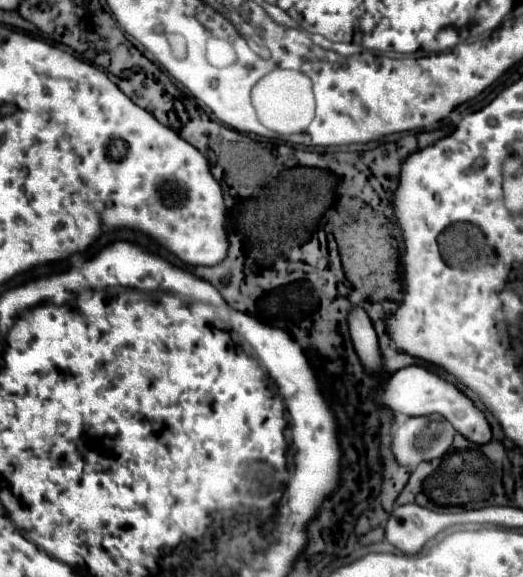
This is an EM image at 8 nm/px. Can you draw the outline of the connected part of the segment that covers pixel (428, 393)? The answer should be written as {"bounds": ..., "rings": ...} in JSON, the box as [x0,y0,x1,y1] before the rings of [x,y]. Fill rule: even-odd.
{"bounds":[379,366,491,444],"rings":[[[407,366],[399,372],[391,374],[391,378],[381,386],[379,390],[379,404],[389,408],[397,416],[425,416],[425,414],[441,414],[445,416],[457,432],[461,432],[465,438],[485,444],[491,440],[491,426],[485,418],[485,414],[473,404],[473,400],[463,394],[457,386],[453,386],[449,380],[445,380],[439,372],[423,368],[423,366]]]}

